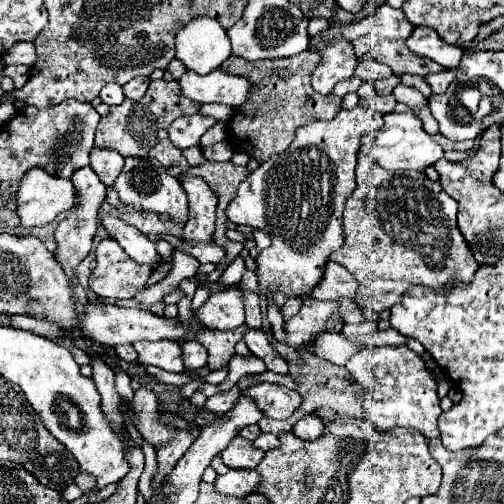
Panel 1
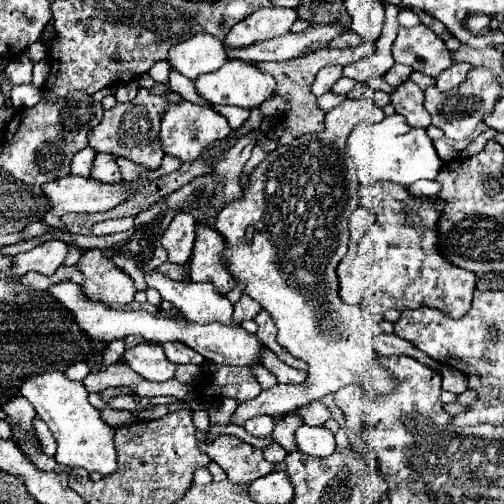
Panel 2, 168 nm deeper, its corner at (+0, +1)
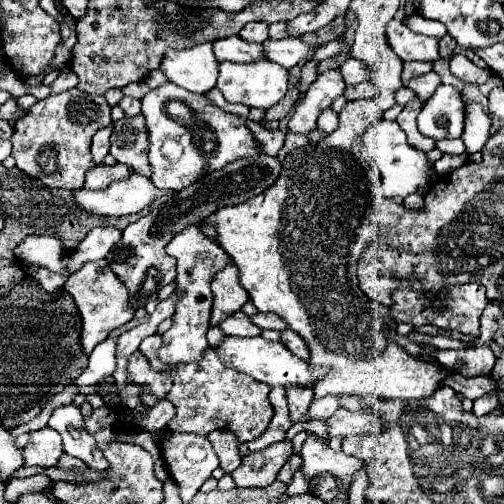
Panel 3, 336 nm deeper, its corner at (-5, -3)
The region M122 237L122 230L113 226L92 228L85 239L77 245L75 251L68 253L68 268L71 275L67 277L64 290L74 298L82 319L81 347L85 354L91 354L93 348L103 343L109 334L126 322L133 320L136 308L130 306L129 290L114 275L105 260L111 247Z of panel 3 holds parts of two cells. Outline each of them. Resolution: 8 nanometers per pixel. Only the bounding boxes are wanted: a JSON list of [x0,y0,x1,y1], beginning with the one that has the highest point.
[[68,226,122,274],[64,259,136,354]]

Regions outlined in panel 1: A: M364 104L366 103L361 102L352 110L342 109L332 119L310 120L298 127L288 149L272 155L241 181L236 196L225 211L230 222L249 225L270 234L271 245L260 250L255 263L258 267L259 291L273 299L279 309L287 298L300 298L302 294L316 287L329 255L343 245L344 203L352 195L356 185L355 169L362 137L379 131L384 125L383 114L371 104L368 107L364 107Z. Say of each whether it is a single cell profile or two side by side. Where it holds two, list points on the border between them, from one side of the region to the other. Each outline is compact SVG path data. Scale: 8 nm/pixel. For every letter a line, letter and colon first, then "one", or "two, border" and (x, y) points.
A: one

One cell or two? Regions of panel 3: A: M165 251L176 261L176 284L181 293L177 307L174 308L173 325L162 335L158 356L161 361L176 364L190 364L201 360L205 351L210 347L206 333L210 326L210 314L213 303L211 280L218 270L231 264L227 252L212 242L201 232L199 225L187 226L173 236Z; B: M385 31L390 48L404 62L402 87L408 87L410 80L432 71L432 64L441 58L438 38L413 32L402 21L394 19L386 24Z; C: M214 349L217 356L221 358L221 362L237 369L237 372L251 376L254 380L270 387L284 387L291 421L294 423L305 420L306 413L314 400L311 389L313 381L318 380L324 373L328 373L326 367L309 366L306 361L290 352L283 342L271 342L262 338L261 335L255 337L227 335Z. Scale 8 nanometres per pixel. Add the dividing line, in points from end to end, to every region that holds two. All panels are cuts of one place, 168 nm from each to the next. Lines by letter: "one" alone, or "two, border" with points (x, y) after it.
A: one
B: two, border (404, 62), (419, 60), (427, 61), (431, 64)
C: two, border (284, 387), (291, 383), (310, 387)

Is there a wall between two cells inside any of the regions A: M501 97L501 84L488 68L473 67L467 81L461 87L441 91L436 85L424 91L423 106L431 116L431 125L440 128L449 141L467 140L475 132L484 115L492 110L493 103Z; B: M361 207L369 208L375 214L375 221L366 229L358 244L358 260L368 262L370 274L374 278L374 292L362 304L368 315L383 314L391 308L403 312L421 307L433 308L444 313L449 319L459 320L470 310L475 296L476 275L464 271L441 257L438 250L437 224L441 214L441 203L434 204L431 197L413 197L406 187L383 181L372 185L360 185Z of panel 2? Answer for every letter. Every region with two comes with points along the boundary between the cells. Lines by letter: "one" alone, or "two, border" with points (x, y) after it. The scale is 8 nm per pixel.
A: one
B: one

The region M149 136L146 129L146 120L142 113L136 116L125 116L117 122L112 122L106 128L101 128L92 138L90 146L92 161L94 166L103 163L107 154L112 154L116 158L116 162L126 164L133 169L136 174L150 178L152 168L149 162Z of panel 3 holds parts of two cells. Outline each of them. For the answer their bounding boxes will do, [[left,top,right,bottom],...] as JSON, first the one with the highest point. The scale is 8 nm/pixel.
[[110,113,152,178],[90,124,112,166]]

